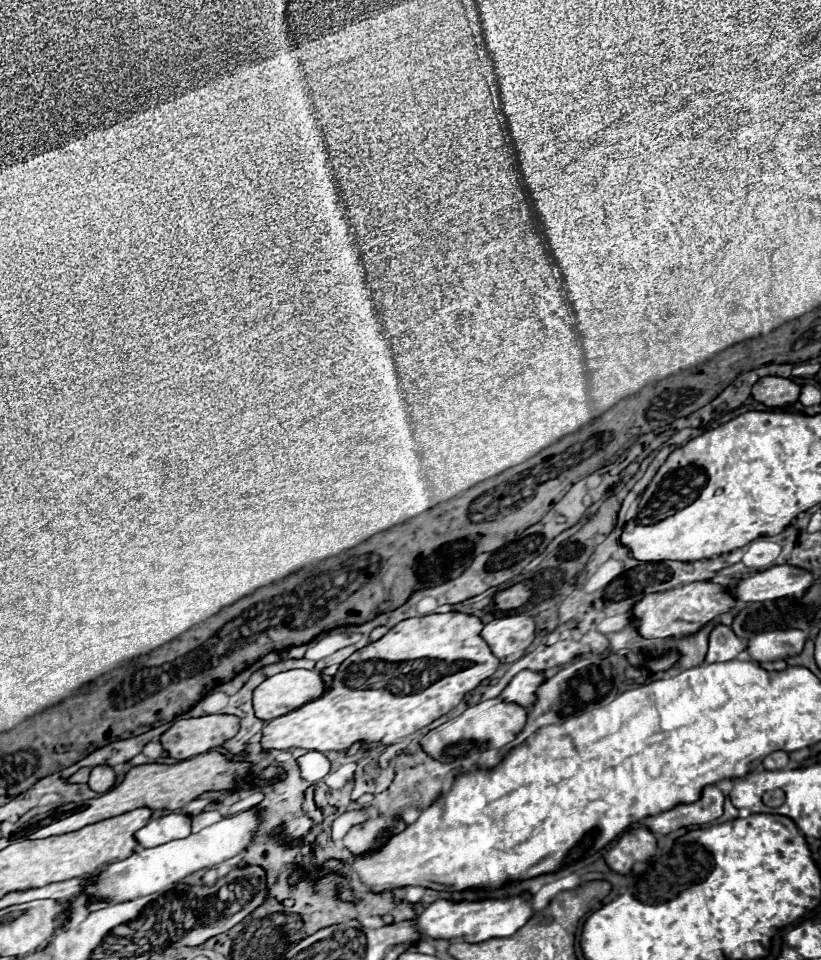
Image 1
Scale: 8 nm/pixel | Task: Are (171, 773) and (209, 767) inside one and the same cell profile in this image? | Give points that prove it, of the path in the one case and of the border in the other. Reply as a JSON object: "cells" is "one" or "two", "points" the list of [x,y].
{"cells":"one","points":[[190,766]]}

